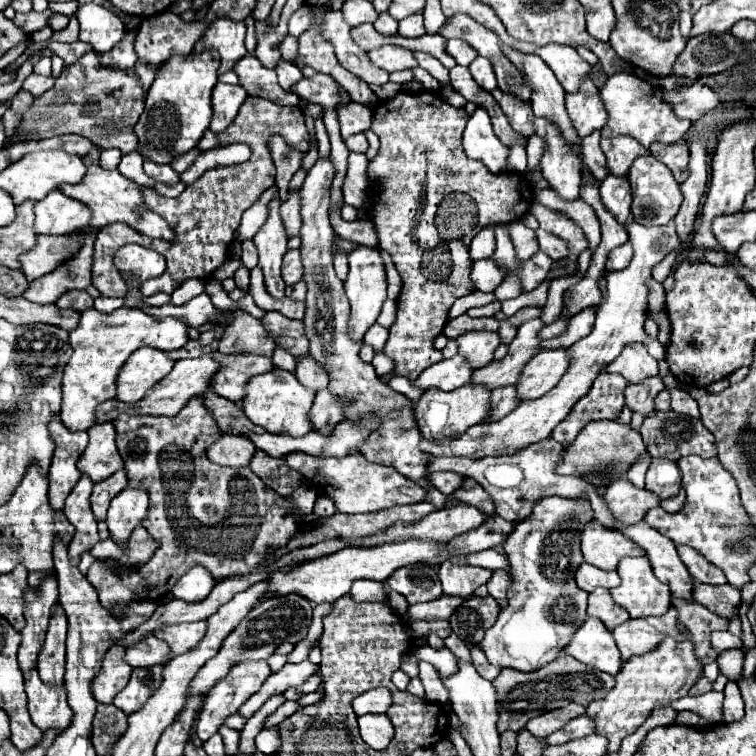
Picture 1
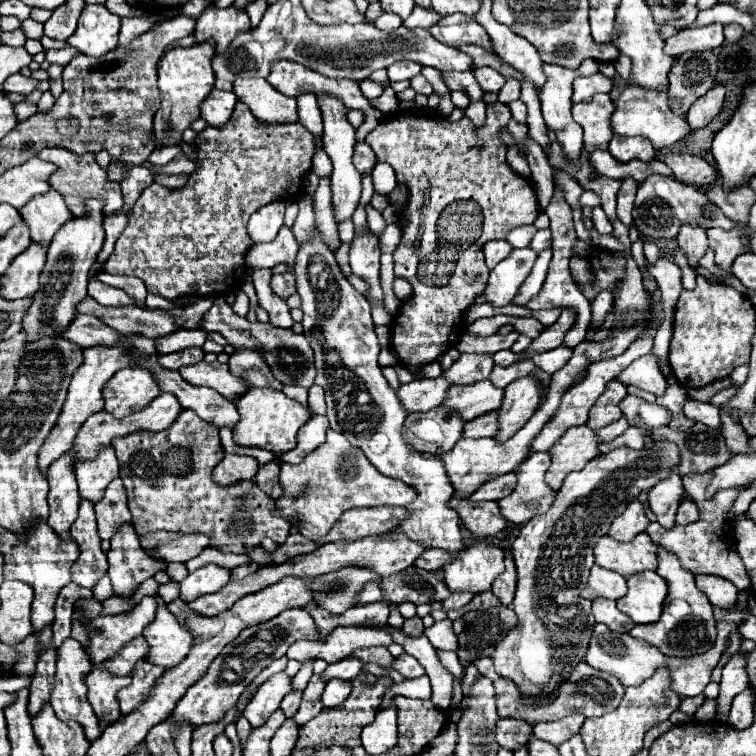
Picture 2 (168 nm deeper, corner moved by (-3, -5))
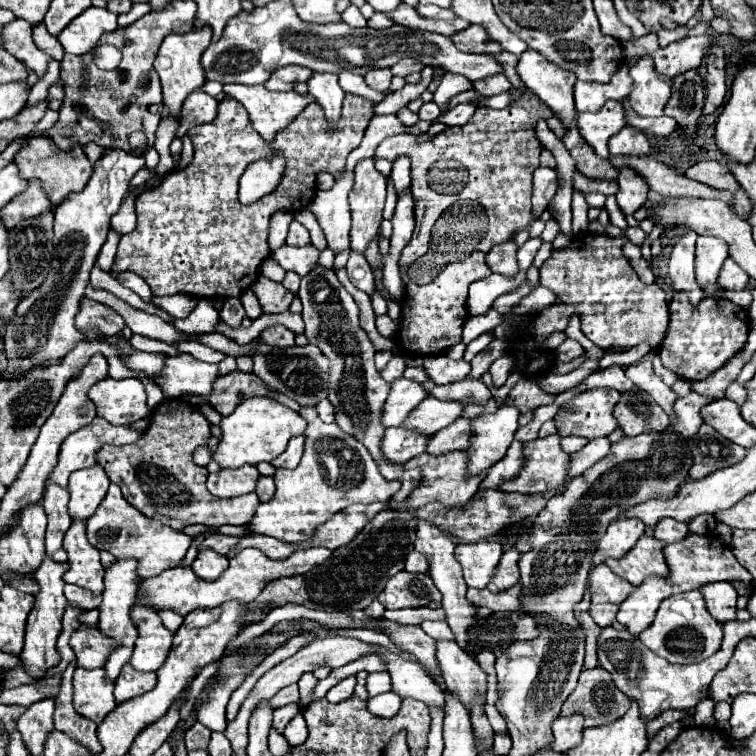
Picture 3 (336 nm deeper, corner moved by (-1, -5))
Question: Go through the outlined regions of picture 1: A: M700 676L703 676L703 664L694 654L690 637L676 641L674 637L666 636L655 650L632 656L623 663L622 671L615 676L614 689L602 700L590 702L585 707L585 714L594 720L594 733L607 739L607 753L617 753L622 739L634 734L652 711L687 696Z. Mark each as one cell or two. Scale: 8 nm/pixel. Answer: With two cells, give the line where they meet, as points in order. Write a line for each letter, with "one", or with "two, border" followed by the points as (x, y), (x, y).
A: one

